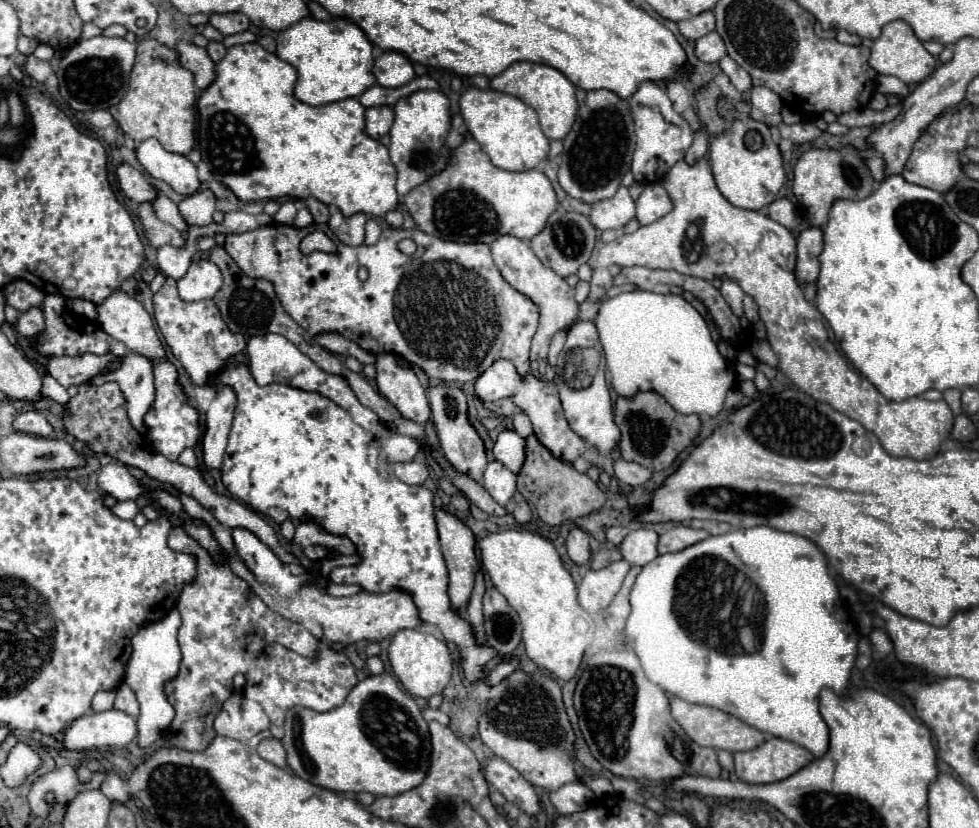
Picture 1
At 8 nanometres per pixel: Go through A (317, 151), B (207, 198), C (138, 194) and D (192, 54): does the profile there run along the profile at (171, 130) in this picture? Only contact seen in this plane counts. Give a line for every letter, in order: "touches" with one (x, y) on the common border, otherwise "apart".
A: touches (196, 119)
B: apart
C: apart
D: touches (186, 69)

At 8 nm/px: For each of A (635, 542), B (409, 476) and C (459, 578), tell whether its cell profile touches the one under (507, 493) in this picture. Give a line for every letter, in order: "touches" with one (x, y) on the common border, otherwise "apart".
A: apart
B: apart
C: apart

